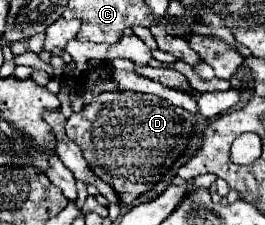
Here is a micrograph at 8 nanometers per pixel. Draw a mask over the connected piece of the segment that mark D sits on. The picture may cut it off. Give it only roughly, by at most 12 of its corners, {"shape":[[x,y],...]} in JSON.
{"shape":[[104,91],[68,117],[88,167],[130,205],[160,183],[196,115]]}

